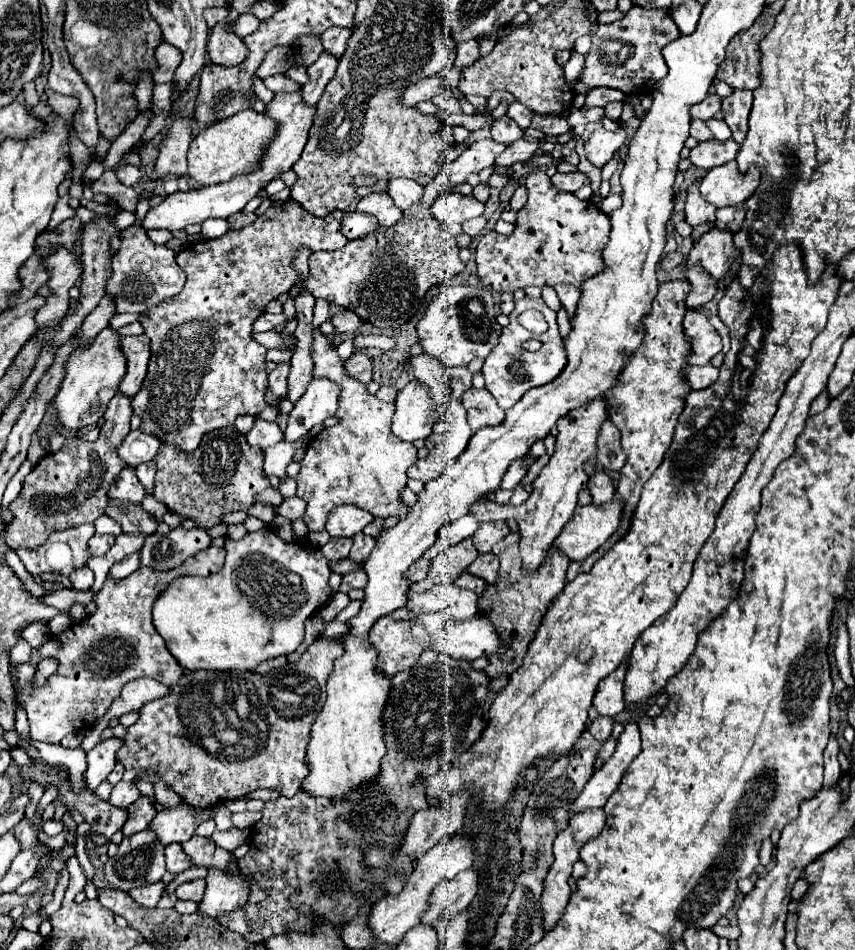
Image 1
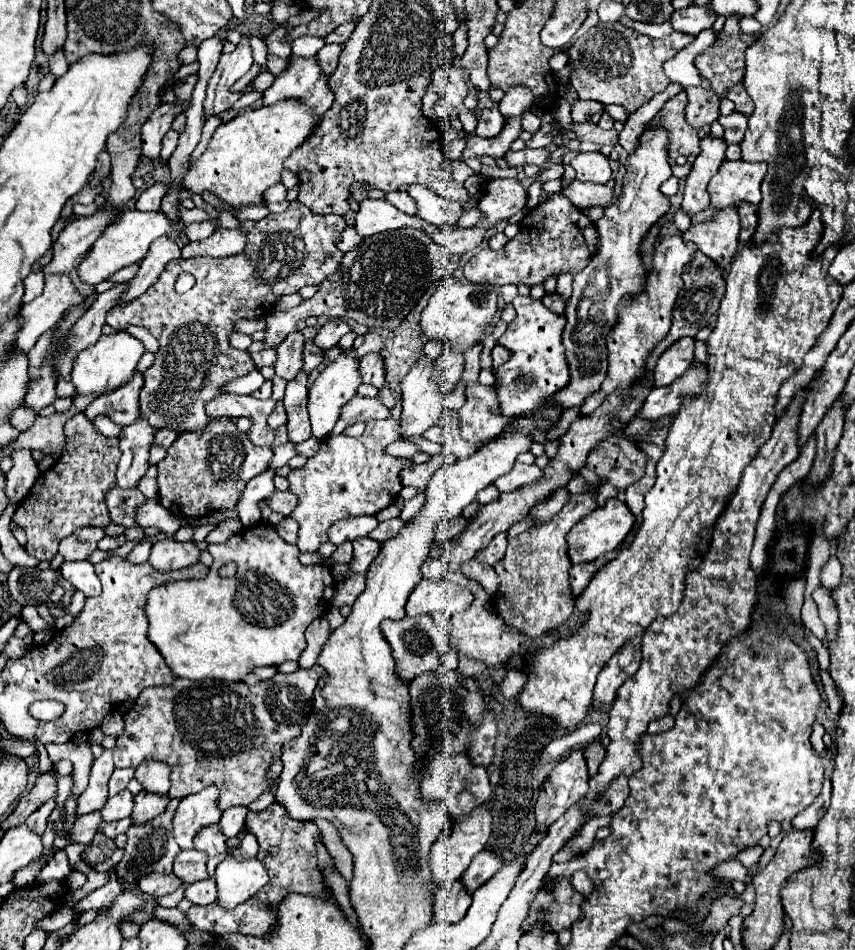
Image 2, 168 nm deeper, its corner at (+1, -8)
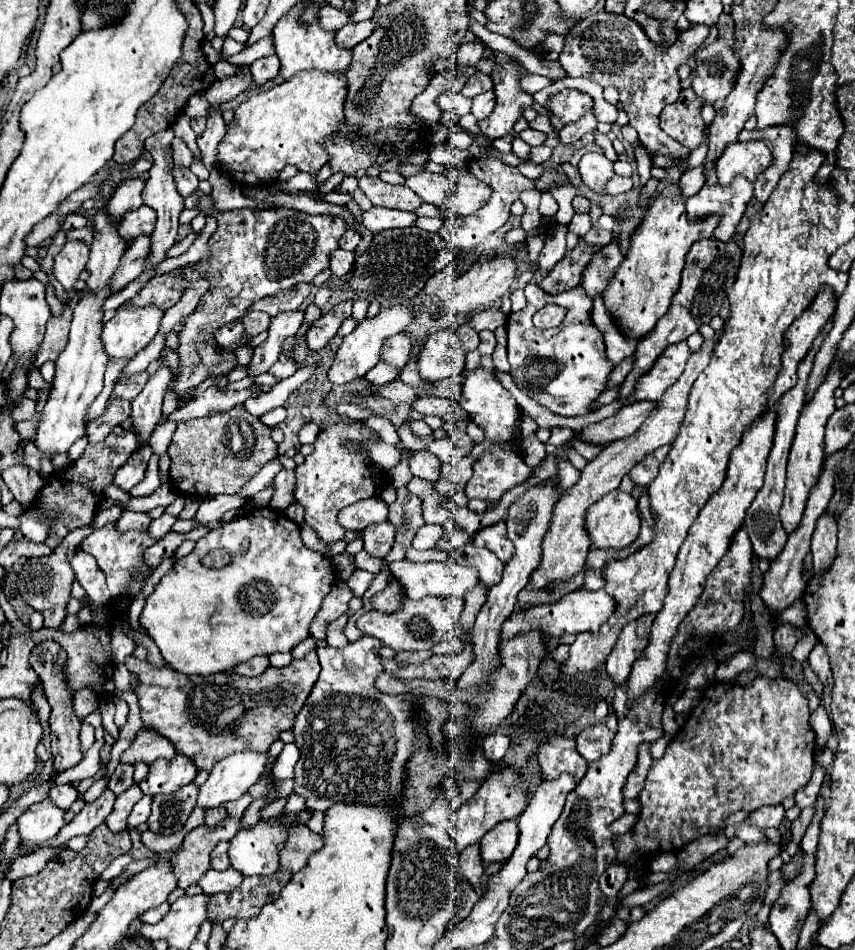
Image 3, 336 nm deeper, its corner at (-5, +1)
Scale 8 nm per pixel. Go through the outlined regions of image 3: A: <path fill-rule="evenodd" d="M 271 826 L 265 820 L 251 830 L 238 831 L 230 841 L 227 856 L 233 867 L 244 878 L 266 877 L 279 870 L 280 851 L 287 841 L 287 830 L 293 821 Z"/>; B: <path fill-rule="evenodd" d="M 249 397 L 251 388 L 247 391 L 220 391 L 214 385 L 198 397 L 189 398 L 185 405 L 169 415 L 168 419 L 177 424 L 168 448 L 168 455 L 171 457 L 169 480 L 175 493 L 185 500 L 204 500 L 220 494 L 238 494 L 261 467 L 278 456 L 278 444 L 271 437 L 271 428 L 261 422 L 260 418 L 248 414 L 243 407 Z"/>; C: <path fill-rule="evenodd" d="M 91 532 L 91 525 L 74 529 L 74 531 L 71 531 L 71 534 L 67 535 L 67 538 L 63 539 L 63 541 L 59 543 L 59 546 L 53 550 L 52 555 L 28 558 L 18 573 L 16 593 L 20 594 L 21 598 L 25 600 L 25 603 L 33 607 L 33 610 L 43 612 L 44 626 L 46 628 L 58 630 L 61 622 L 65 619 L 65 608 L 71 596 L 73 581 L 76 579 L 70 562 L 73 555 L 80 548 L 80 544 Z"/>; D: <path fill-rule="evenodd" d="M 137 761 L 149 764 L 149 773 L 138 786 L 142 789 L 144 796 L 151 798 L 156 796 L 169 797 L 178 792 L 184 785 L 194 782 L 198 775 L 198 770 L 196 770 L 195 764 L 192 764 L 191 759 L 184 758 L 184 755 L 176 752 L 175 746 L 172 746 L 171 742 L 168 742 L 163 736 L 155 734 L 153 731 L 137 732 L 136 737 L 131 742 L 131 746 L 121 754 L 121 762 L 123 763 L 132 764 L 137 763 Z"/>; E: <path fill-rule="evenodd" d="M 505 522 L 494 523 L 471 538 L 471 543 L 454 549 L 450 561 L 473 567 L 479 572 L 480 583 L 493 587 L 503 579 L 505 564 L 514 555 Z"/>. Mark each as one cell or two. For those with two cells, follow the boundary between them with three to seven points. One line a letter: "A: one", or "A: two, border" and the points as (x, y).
A: one
B: two, border (242, 404), (232, 406), (221, 413), (212, 413), (204, 418), (196, 418), (177, 425)
C: one
D: two, border (176, 752), (173, 757), (159, 757), (149, 764)
E: two, border (471, 543), (477, 547), (490, 550), (504, 564)

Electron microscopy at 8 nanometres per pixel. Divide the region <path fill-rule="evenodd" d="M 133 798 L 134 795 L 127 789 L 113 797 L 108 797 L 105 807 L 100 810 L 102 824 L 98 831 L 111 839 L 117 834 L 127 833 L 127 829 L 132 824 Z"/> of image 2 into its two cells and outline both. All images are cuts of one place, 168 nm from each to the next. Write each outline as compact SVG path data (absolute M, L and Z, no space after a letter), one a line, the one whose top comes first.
M127 789L108 797L105 807L100 810L102 822L111 823L122 818L131 817L134 808L134 795Z
M132 817L122 818L111 823L102 822L98 831L103 832L107 838L113 839L117 834L127 833L127 829L130 828L131 824Z

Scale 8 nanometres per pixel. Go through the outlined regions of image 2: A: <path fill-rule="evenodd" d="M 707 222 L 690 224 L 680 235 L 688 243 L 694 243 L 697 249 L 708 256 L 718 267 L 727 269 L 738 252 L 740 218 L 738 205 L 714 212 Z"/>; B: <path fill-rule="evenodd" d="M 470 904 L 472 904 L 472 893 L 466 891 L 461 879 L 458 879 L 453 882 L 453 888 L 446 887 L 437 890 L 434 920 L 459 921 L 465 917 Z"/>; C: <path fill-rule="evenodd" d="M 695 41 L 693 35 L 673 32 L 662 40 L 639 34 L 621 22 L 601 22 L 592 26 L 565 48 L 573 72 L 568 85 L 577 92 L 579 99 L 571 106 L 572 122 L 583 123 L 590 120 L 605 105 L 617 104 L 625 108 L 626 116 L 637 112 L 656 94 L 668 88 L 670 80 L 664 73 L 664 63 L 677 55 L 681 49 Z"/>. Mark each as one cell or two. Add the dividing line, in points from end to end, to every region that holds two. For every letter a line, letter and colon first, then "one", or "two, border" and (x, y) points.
A: one
B: one
C: two, border (578, 100), (600, 101), (604, 105)

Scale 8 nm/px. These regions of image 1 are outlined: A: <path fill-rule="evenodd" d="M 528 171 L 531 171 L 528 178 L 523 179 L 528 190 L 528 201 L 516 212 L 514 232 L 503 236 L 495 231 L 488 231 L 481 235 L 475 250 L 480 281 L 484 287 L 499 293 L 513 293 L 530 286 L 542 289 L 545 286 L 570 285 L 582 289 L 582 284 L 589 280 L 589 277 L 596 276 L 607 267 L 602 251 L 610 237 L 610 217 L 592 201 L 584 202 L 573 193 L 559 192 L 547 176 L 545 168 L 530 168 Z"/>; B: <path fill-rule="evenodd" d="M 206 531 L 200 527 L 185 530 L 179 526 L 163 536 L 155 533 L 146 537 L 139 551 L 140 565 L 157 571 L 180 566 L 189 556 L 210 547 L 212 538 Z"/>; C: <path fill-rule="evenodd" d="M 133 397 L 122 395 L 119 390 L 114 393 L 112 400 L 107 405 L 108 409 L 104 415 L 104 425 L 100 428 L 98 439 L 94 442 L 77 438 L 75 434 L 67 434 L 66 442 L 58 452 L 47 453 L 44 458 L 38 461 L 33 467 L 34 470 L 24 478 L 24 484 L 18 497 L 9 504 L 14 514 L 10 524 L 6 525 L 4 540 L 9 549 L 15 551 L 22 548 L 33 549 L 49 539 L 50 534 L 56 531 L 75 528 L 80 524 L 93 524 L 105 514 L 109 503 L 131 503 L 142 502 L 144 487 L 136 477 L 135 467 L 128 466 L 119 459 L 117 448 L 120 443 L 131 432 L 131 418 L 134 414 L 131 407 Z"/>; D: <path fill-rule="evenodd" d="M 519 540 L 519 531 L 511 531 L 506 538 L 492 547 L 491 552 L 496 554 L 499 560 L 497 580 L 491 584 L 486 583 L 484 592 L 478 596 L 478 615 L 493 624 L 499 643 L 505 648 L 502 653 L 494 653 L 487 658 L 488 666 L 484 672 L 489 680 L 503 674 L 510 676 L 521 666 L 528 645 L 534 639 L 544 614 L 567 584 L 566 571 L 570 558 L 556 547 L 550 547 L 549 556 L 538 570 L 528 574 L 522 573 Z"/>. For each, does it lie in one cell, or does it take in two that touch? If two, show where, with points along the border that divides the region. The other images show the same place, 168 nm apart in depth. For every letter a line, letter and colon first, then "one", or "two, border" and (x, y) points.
A: one
B: one
C: two, border (127, 465), (108, 488), (106, 493), (106, 501), (108, 503)
D: one

